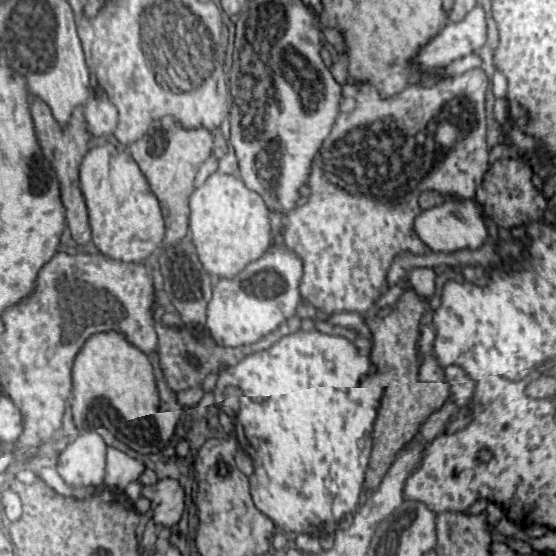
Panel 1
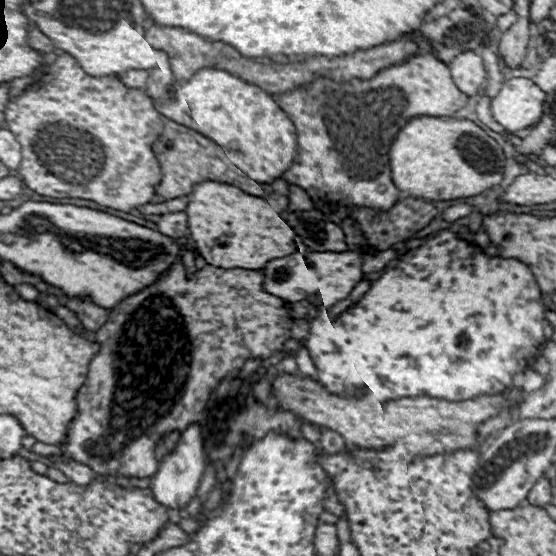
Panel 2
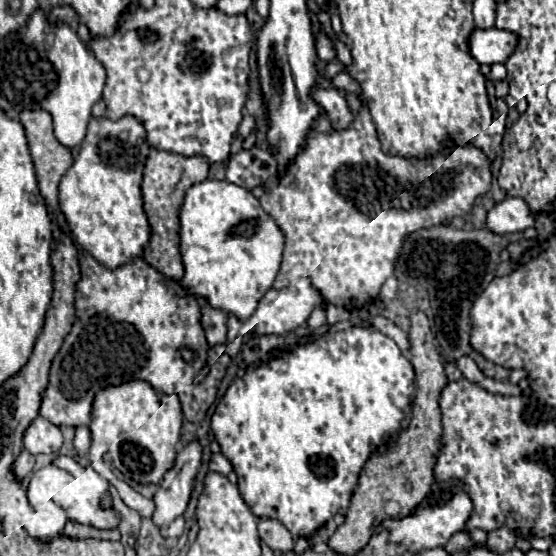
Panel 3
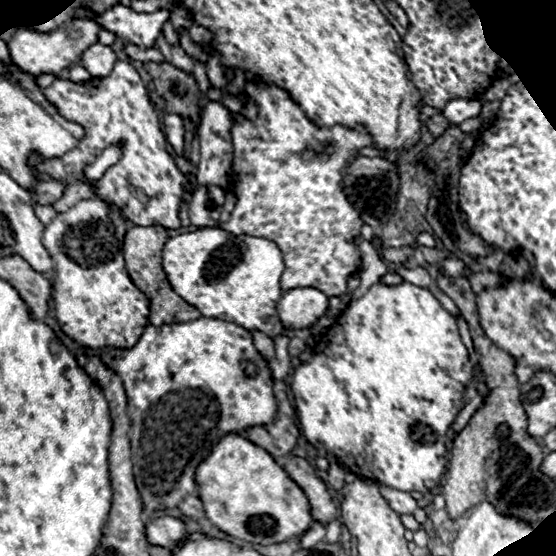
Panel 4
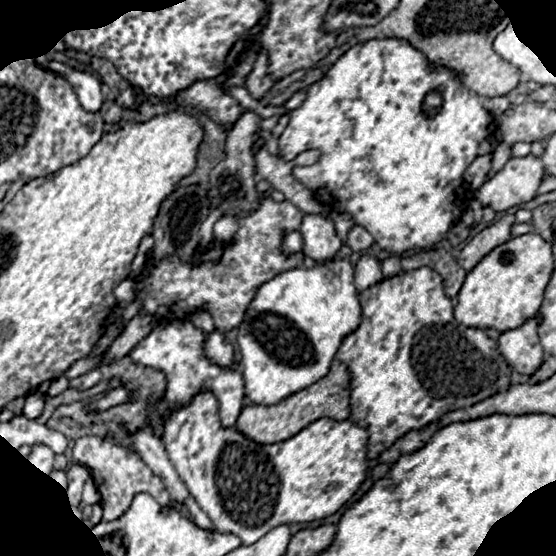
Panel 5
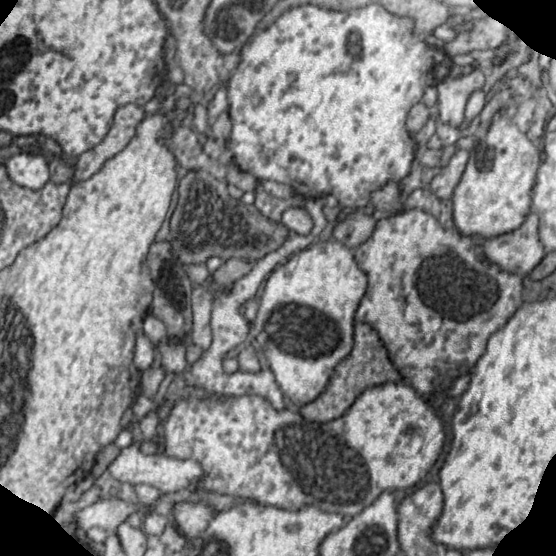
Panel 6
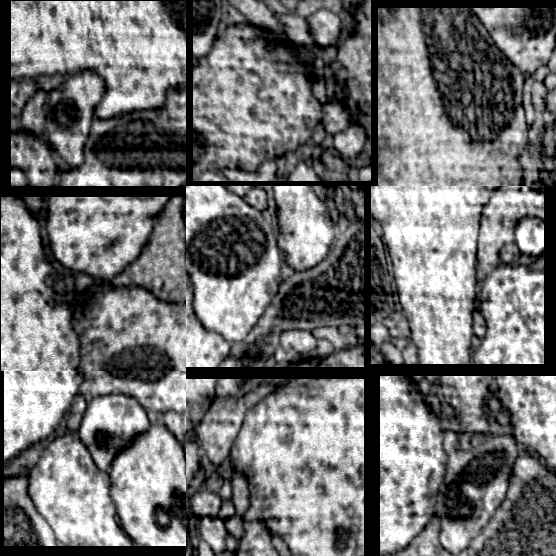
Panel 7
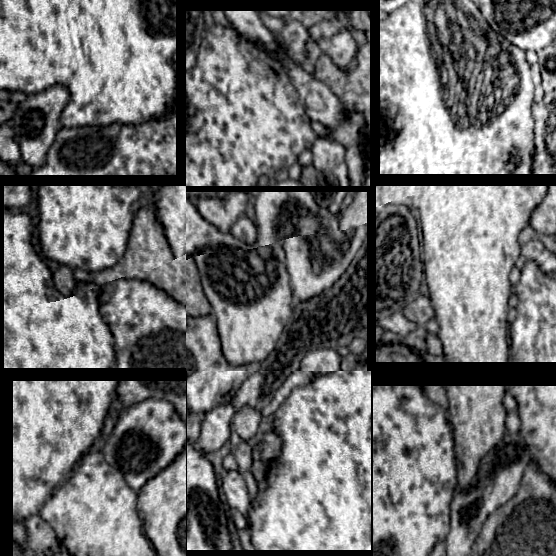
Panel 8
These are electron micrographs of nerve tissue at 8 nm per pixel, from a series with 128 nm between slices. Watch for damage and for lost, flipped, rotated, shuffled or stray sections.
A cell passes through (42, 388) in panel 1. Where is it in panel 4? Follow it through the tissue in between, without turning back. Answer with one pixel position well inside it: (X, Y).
(186, 382)

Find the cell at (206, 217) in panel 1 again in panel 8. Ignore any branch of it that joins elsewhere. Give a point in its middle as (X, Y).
(246, 278)

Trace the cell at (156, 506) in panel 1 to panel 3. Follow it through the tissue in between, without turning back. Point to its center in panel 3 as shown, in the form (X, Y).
(177, 487)

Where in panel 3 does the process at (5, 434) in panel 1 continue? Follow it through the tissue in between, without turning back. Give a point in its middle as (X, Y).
(43, 437)

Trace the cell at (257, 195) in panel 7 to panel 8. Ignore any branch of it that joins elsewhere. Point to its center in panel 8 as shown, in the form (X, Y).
(245, 231)

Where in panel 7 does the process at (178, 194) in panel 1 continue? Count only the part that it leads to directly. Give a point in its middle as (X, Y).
(162, 267)

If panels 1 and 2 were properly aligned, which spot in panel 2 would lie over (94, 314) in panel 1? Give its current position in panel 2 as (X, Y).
(351, 122)

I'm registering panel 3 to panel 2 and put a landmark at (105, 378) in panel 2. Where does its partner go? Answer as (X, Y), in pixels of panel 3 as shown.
(408, 135)

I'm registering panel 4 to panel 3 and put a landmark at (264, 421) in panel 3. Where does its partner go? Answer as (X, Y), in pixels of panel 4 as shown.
(343, 410)

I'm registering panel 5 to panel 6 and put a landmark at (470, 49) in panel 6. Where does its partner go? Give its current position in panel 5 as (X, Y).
(538, 135)

